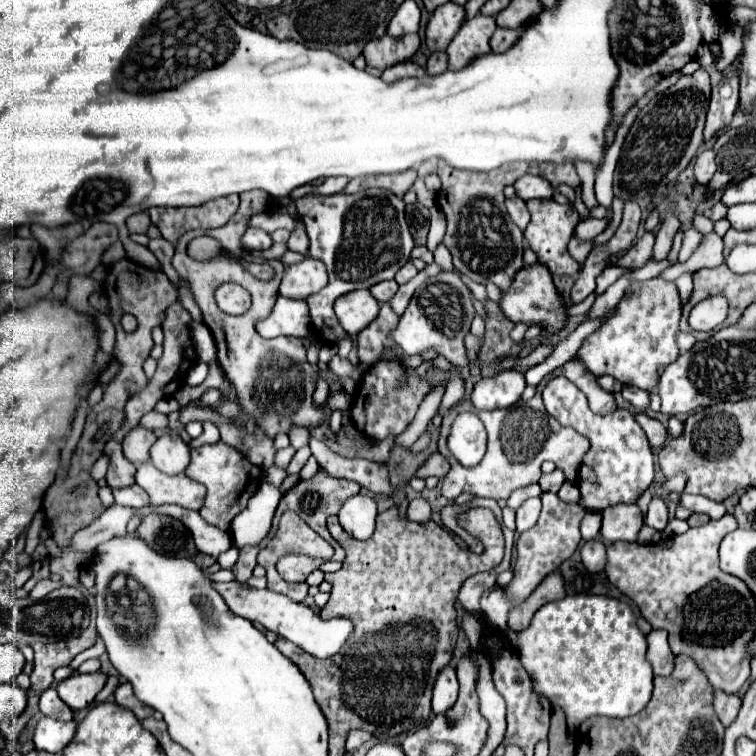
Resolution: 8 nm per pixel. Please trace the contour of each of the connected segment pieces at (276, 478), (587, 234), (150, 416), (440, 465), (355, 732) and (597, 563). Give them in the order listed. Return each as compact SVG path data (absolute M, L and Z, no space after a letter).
M278 467L266 469L266 481L268 481L270 485L274 485L274 487L280 487L280 483L282 483L284 477L286 477L286 471L284 471L284 469L278 469Z
M607 215L603 219L580 221L576 227L576 233L580 239L594 239L598 233L602 233L606 229L607 224Z
M150 411L142 417L140 421L142 427L150 429L150 431L166 431L168 429L168 417L162 415L162 413L156 413L156 411Z
M434 453L416 473L416 477L430 477L430 475L436 475L436 477L444 477L448 473L448 461L440 455L440 453Z
M352 729L350 735L348 735L348 741L346 741L346 749L348 749L348 751L356 751L356 749L358 749L362 743L366 743L370 737L372 737L372 735L366 733L366 731L362 731L362 729Z
M600 539L586 541L580 547L580 557L582 557L584 567L590 573L600 573L604 569L604 565L606 565L606 547L604 547L604 543Z

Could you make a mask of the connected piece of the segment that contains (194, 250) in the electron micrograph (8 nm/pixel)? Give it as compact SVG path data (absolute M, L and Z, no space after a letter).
M204 235L204 237L196 237L188 243L188 255L198 259L198 261L208 261L214 257L214 253L218 255L228 255L224 249L220 249L220 245L216 243L216 239Z

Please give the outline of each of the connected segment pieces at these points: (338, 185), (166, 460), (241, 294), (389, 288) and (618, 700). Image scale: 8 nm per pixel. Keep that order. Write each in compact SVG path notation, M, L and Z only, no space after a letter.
M334 177L334 179L326 179L322 185L318 185L316 187L316 191L318 193L322 193L322 195L332 195L332 193L340 193L340 191L344 191L344 187L348 185L348 177Z
M162 433L150 449L150 459L156 469L166 471L168 475L178 475L184 473L190 463L190 449L178 435Z
M226 283L226 285L220 285L216 289L216 301L218 301L218 307L226 313L232 313L232 315L238 315L238 313L244 313L252 299L248 295L248 291L240 285L232 285L232 283Z
M380 281L380 283L376 283L376 285L370 289L370 293L372 293L380 303L388 303L396 291L398 291L398 283L396 283L396 281Z
M567 595L560 601L552 601L552 603L544 605L544 607L540 607L536 611L536 615L532 617L530 627L524 629L518 635L518 653L520 653L520 661L522 661L524 669L528 671L530 679L532 679L532 691L538 693L538 695L548 697L548 701L552 705L560 707L566 713L566 721L568 721L570 731L578 729L578 725L582 721L586 721L586 719L590 719L594 715L606 715L606 717L630 717L630 715L636 715L650 701L650 695L652 695L652 667L646 661L646 637L636 627L636 617L634 617L632 609L626 603L618 601L618 599L610 599L610 597L603 595Z

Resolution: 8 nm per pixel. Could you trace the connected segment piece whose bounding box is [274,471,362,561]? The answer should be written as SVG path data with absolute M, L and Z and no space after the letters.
M318 471L312 479L308 479L308 481L298 481L298 483L282 497L282 501L280 501L278 509L276 509L276 515L274 515L274 527L276 527L276 523L278 523L278 519L280 519L280 515L282 515L284 511L296 511L296 513L300 515L300 519L304 519L316 533L320 533L320 535L334 547L334 557L332 557L332 559L334 559L334 561L342 561L342 559L344 559L344 549L342 549L342 547L334 541L334 537L328 533L328 529L326 529L326 519L328 519L330 515L338 515L342 503L344 503L348 497L360 493L360 489L362 489L362 487L360 487L358 483L354 483L354 481L336 479L336 477L332 477L332 475L324 473L324 471Z

